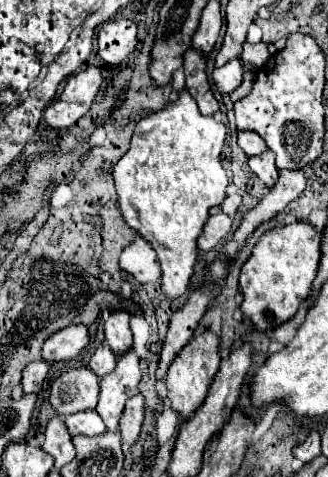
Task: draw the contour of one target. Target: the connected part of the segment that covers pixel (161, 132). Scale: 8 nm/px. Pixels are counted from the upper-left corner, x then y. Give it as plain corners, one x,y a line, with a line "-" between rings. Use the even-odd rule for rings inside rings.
186,89
178,99
136,123
130,149
114,165
114,185
124,221
158,253
162,291
168,297
186,295
196,265
196,239
208,219
208,209
226,197
228,177
220,165
226,125
214,115
202,115

